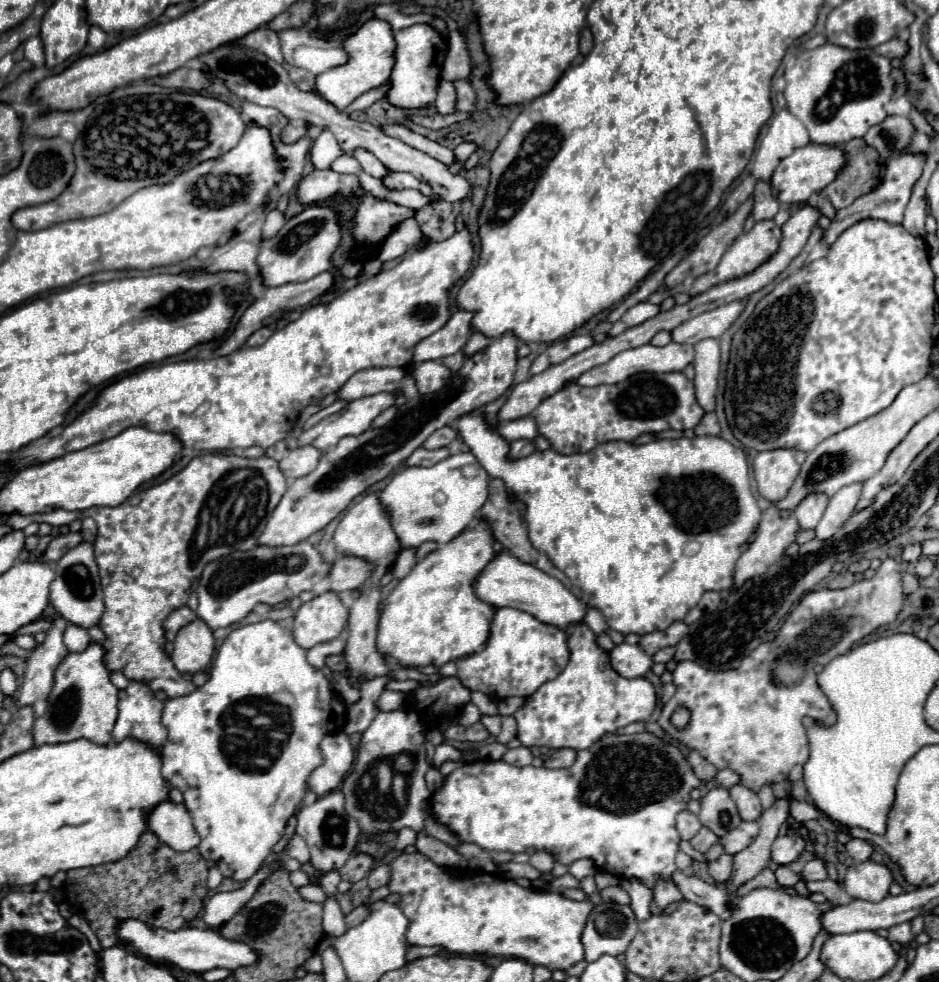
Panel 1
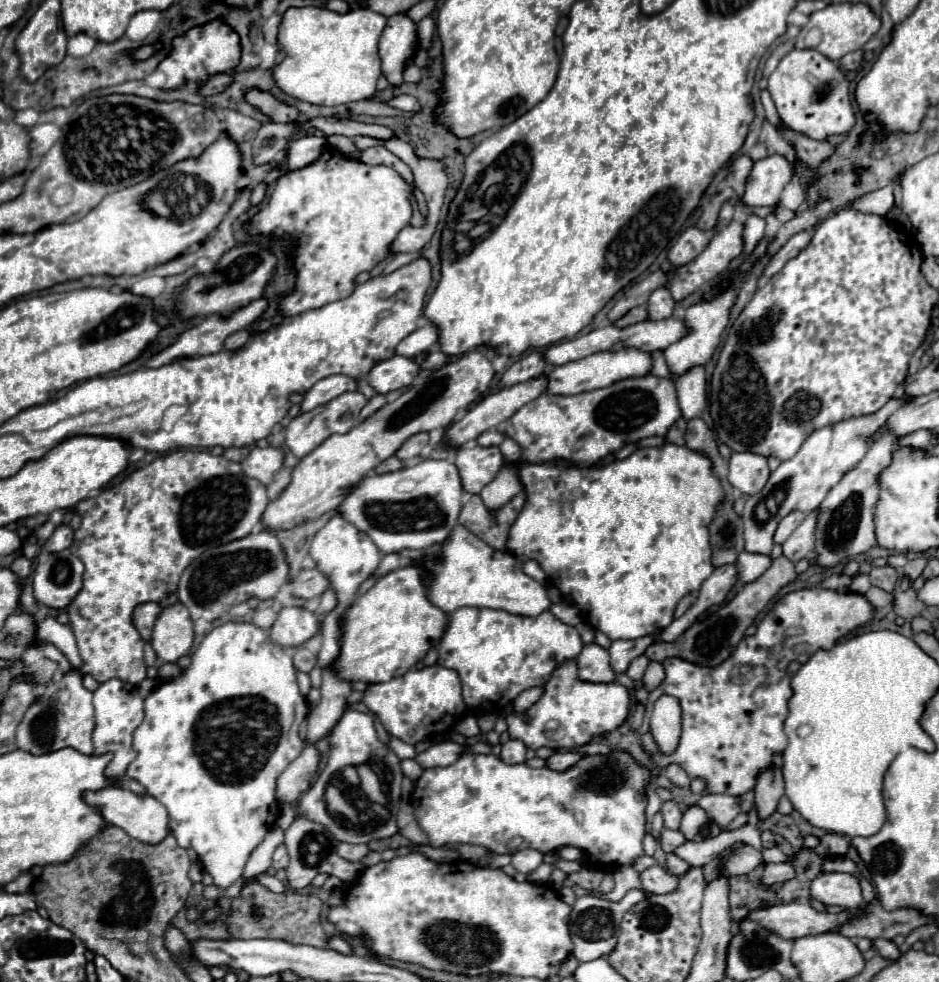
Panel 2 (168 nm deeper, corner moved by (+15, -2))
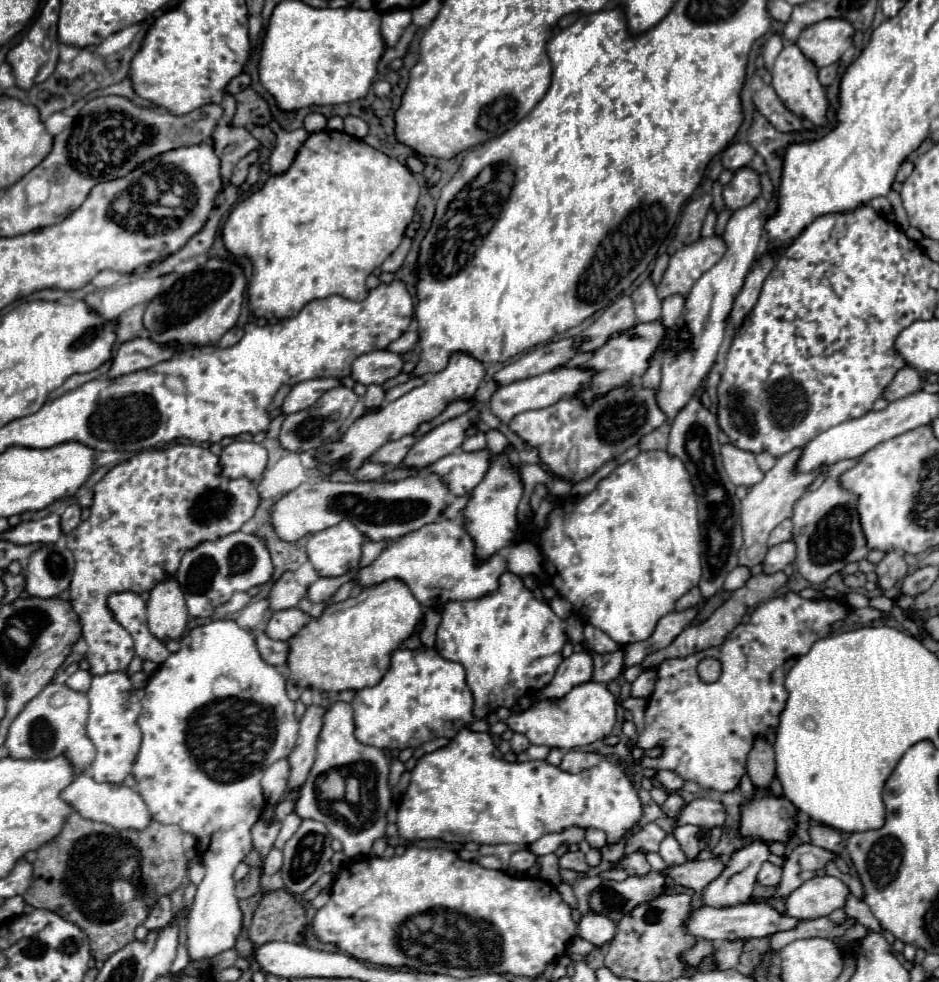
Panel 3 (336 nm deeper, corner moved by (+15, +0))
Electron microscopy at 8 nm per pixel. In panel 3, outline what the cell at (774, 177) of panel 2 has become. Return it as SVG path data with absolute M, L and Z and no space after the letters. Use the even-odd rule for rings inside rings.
M739 168L729 184L723 186L723 202L727 210L739 210L761 194L759 174L753 168Z

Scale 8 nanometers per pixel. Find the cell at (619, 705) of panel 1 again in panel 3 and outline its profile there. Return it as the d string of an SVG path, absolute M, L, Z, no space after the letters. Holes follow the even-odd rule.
M585 682L585 684L575 686L561 700L543 700L529 710L513 712L507 718L507 724L513 732L525 734L531 744L543 744L549 748L573 750L573 748L587 746L595 740L607 738L615 726L615 718L617 718L615 708L617 708L617 700L607 690L605 684Z

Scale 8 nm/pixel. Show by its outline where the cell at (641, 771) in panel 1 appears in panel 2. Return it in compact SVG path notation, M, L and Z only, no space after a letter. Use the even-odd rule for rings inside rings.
M611 750L609 754L585 756L565 772L555 772L547 766L543 768L529 768L527 764L509 766L493 754L487 756L463 754L451 766L425 770L423 776L415 782L411 804L415 810L417 824L429 836L431 846L467 842L483 846L493 854L515 854L517 850L523 848L541 850L541 854L555 854L563 846L575 846L579 850L585 850L585 856L589 858L587 862L593 868L613 868L631 866L637 858L643 856L649 780L651 770L647 766L641 766L625 750Z

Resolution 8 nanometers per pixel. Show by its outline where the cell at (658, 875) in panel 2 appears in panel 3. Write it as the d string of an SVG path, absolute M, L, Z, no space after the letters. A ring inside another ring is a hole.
M633 852L633 854L627 854L619 860L619 866L627 872L627 874L637 874L637 876L643 876L651 870L649 862L645 860L645 854L643 852Z

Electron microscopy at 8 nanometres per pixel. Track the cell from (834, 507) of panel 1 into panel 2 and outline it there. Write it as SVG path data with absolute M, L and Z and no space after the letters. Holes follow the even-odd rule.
M813 510L803 520L803 524L783 542L783 554L793 562L807 558L813 552L813 530L815 528L817 528L817 510Z

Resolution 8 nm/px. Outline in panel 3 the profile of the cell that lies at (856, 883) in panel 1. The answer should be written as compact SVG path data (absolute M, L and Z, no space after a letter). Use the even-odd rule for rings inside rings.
M815 876L787 896L785 914L801 922L829 916L833 910L843 908L847 894L849 888L839 878Z

